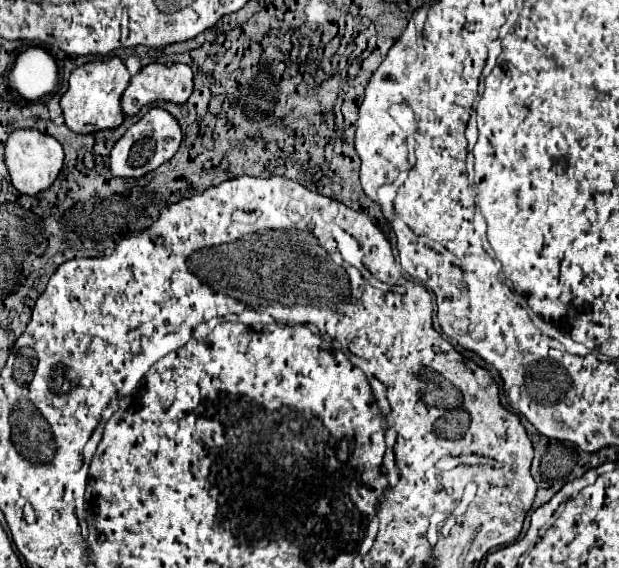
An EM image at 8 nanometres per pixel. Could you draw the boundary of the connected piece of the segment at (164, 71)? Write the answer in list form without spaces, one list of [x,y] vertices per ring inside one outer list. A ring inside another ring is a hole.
[[[150,63],[142,67],[122,93],[122,111],[134,117],[144,105],[170,101],[182,105],[192,95],[192,69],[188,65]]]

